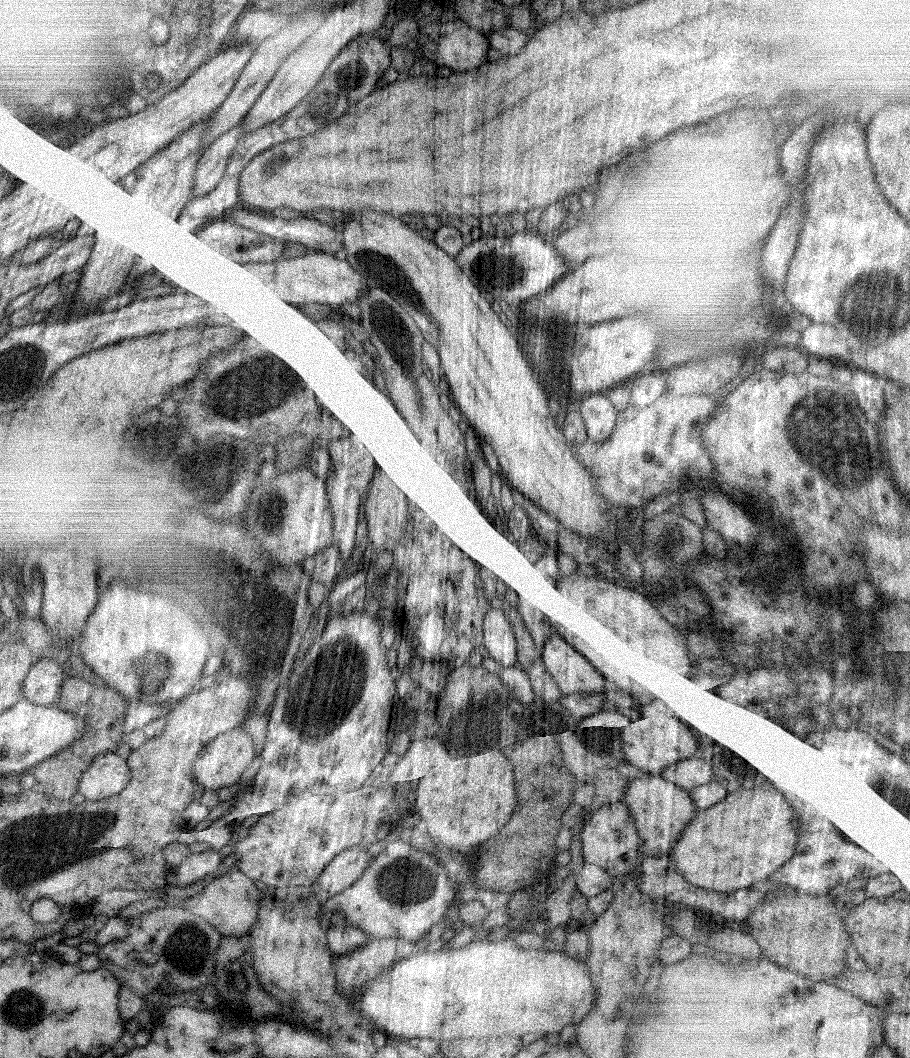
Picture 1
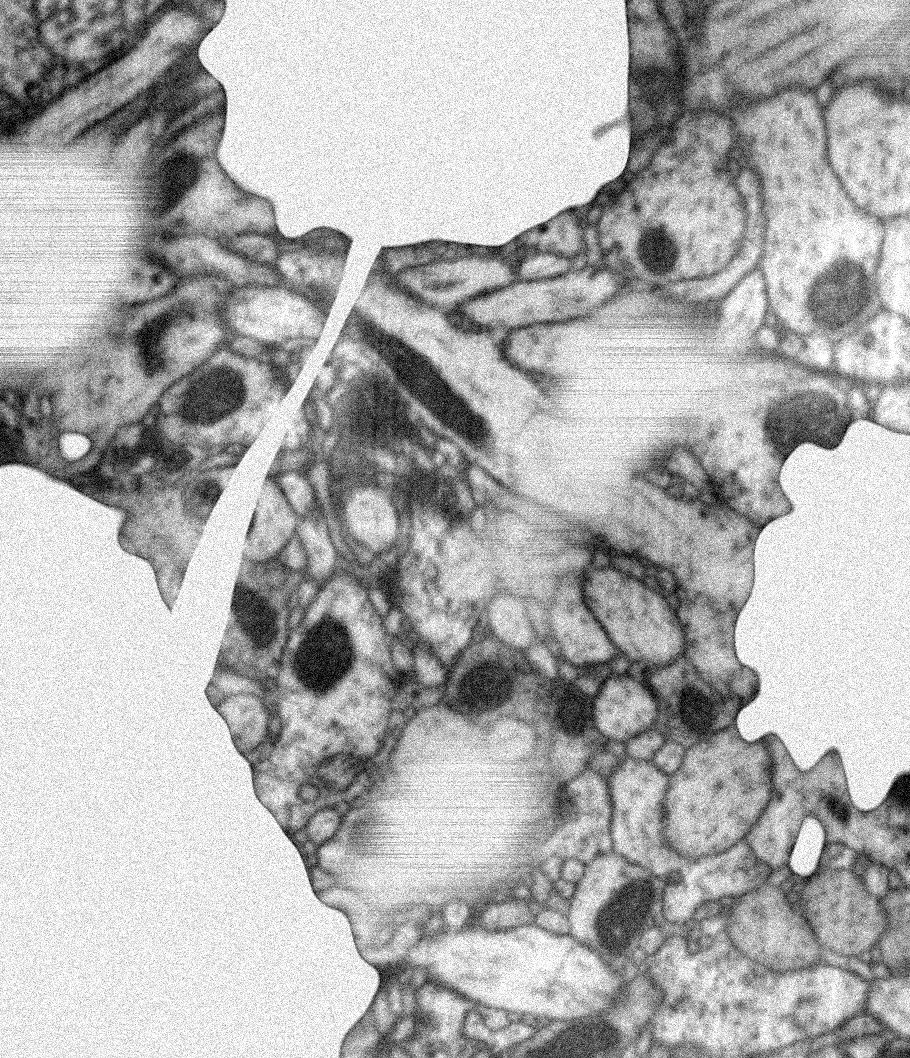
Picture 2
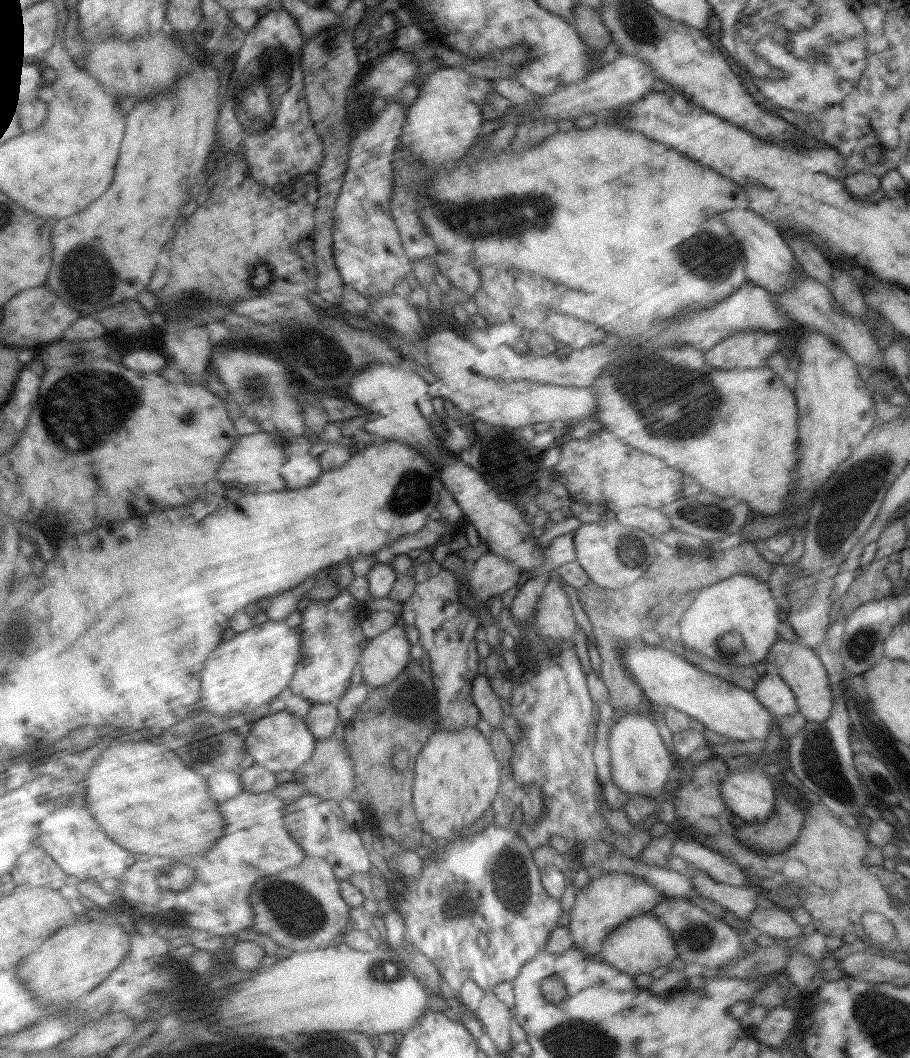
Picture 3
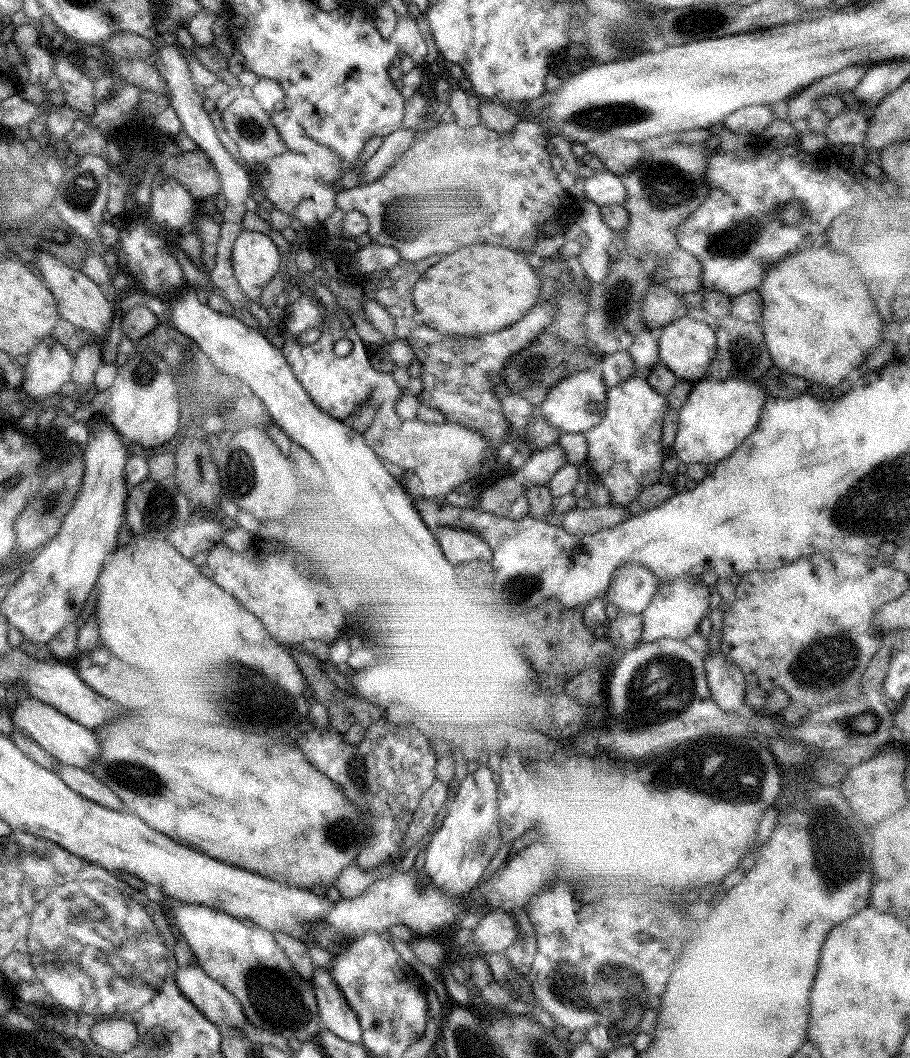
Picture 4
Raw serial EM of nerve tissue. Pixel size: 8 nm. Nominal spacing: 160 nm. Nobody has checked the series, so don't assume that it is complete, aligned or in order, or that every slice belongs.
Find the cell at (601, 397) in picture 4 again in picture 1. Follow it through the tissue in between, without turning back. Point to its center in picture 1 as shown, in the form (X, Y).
(500, 644)

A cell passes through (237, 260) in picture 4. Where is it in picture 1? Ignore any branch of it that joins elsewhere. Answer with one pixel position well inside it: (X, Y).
(219, 766)

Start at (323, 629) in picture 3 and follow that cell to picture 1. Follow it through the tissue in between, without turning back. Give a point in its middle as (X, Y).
(574, 674)

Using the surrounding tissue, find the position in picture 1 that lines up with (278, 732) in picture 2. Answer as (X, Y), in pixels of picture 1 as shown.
(255, 776)

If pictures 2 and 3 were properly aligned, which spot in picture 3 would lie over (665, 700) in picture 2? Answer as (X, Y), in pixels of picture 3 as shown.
(238, 730)

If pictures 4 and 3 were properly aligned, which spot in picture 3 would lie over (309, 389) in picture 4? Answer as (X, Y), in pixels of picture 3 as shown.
(558, 622)

